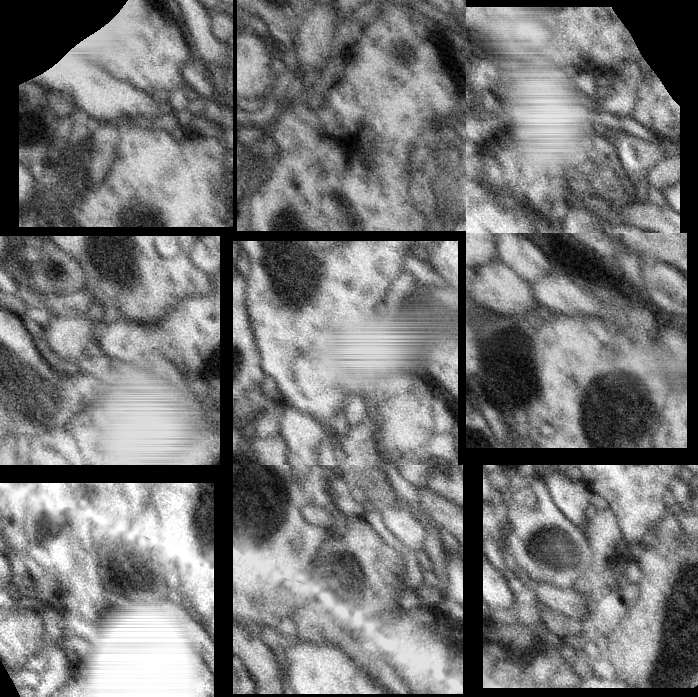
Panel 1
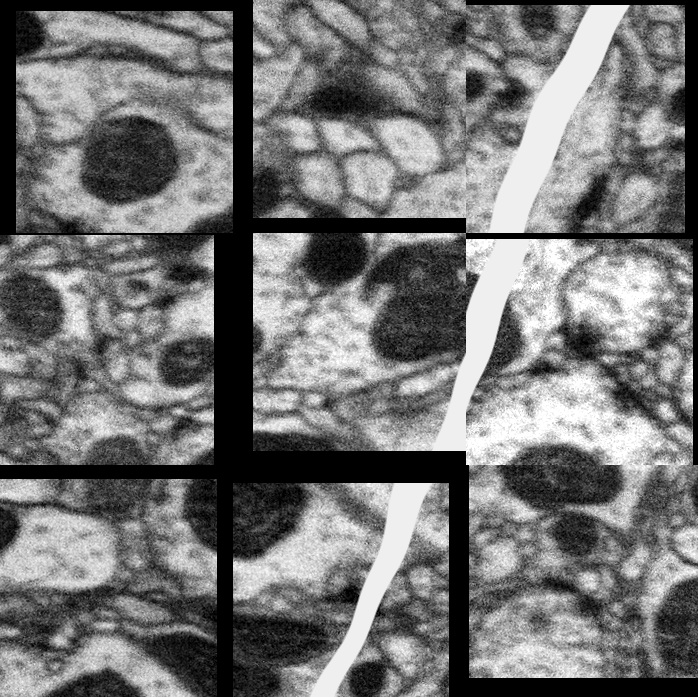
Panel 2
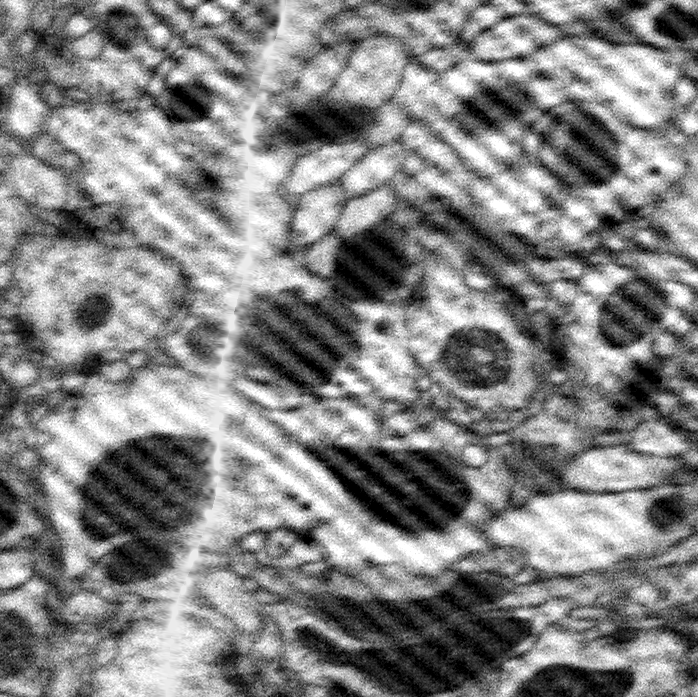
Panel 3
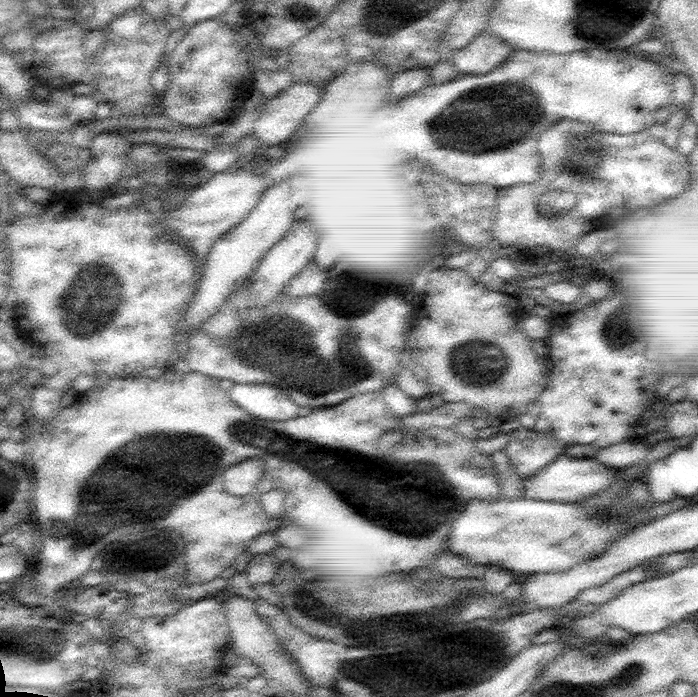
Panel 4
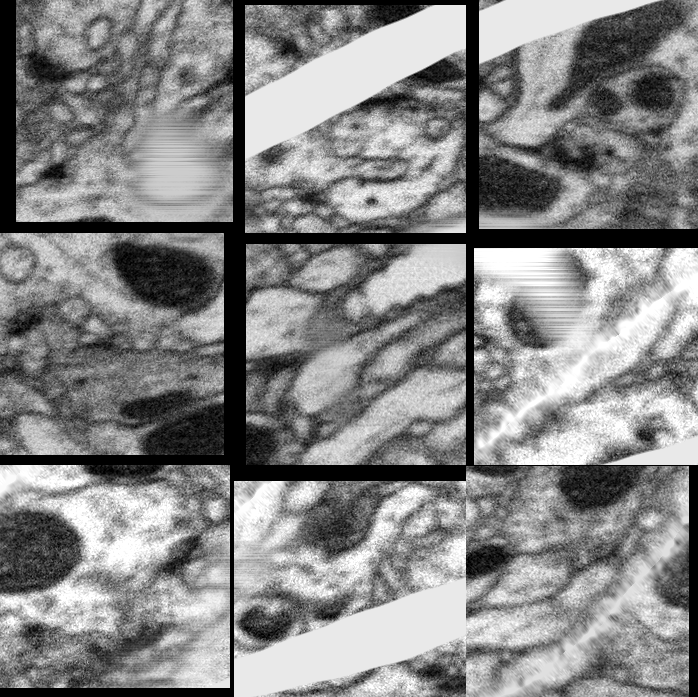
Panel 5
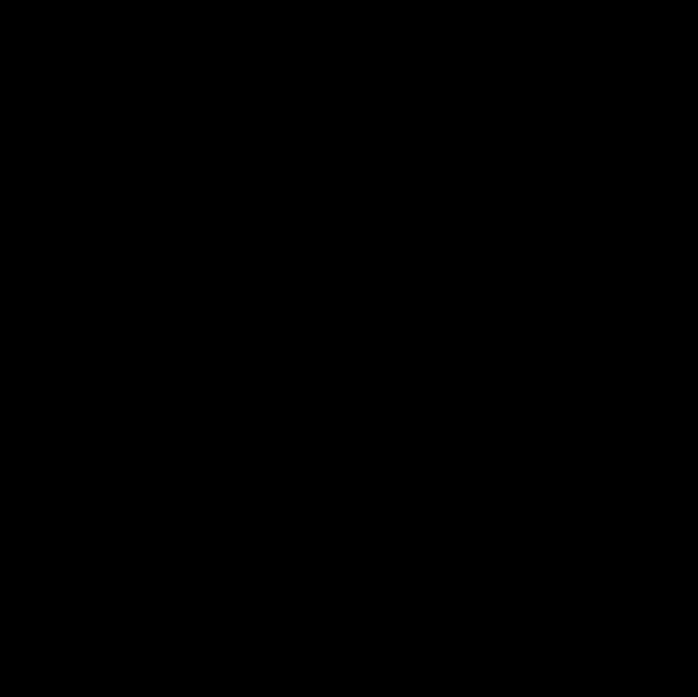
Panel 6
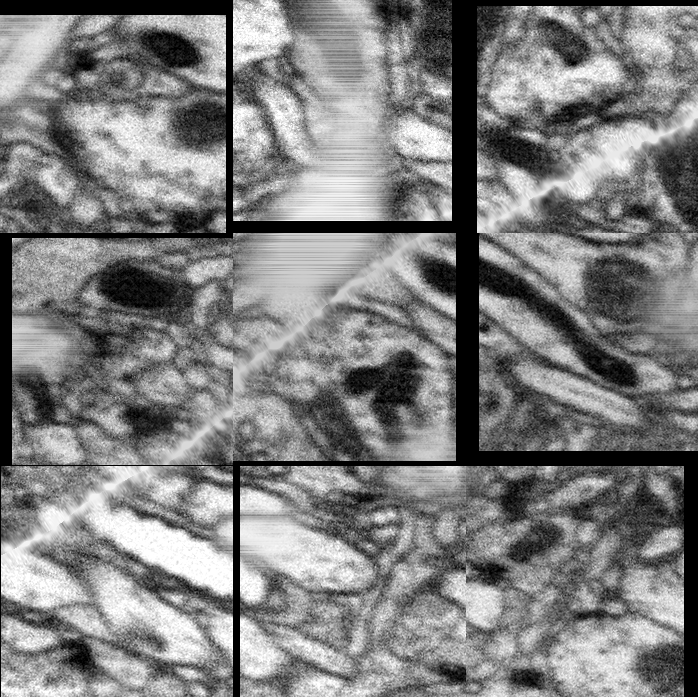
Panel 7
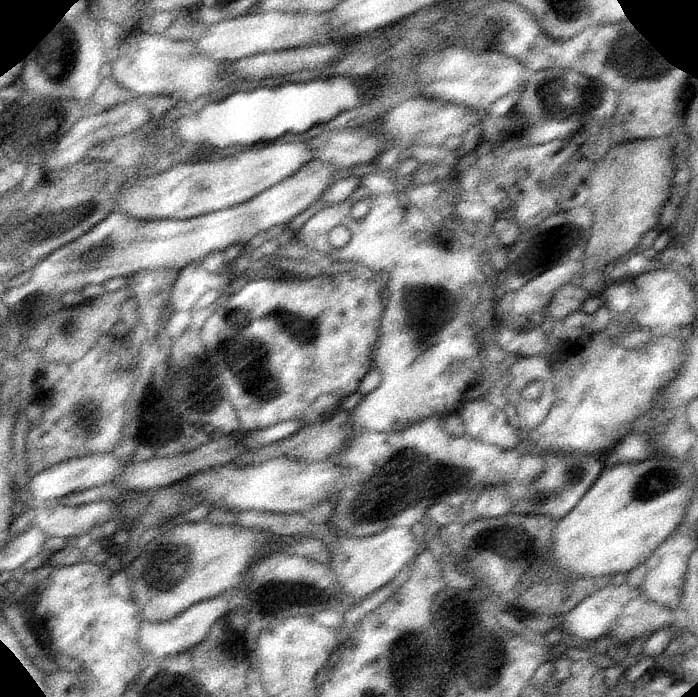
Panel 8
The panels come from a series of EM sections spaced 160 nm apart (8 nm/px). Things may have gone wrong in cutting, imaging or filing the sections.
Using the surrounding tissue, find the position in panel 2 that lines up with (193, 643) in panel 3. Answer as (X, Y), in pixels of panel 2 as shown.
(511, 633)

